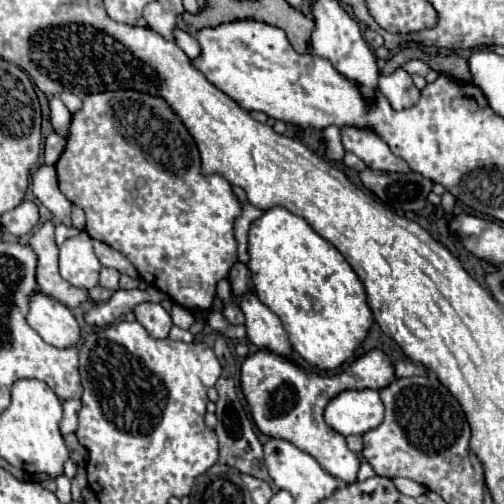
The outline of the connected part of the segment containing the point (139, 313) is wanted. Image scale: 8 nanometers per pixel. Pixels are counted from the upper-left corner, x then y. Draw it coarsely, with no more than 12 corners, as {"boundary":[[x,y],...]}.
{"boundary":[[156,302],[134,306],[136,320],[152,338],[166,338],[172,320]]}

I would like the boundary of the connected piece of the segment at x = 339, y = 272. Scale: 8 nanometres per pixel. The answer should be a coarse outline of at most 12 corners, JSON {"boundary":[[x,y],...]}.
{"boundary":[[274,206],[250,228],[254,292],[294,350],[336,370],[372,328],[358,274]]}

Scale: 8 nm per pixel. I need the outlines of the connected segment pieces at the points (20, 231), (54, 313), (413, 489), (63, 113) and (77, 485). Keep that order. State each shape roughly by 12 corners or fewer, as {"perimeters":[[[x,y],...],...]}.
{"perimeters":[[[24,200],[2,216],[14,236],[32,232],[40,222],[38,204]],[[34,294],[28,324],[60,350],[80,344],[72,312]],[[398,478],[398,490],[406,496],[422,496],[426,492],[422,484]],[[60,98],[50,100],[56,134],[70,136],[72,114]],[[78,466],[78,474],[72,480],[74,502],[82,500],[86,488],[86,470]]]}

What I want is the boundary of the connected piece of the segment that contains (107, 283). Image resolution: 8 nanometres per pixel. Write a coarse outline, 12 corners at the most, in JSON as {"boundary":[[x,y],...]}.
{"boundary":[[102,268],[100,286],[116,290],[118,270]]}

